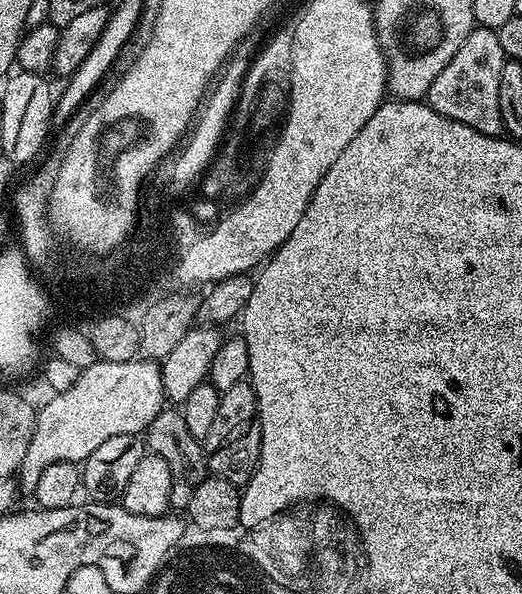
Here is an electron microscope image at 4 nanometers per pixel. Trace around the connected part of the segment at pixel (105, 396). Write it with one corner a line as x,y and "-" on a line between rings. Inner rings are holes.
138,356
132,358
130,362
102,362
94,360
91,368
82,370
79,380
75,380
75,384
71,384
71,388
67,388
67,392
62,394
53,394
50,402
45,407
37,410
37,423
35,424
35,436
31,436
31,444
27,448
27,453
23,456
23,464
19,471
19,486
22,491
32,492
35,484
39,484
39,475
43,473
43,468
47,468
51,464
59,464
60,462
84,463
87,456
91,456
91,452
95,452
95,448
99,448
99,444
103,444
111,436
123,436
124,434
141,434
149,429
151,420
155,420
155,416
159,416
159,412
166,405
165,388
163,376
161,375
160,365
156,361
146,360
144,357

